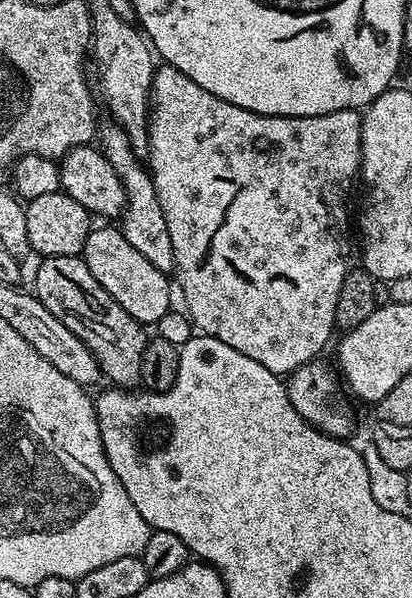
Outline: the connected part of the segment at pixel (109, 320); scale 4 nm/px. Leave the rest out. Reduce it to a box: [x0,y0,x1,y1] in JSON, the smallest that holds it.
[33,255,148,389]

